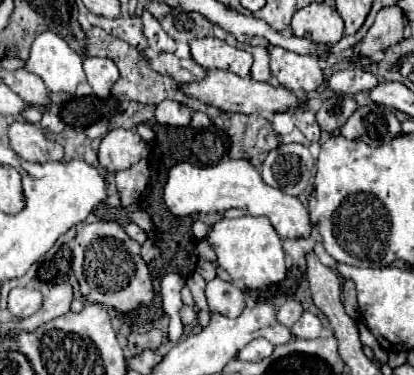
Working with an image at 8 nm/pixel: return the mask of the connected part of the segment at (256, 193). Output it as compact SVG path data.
M227 154L215 166L195 166L189 162L175 164L169 170L165 184L165 204L175 216L189 216L195 212L223 214L229 208L241 208L249 216L267 216L281 238L307 238L313 232L307 206L297 196L267 186L257 168L245 159L234 160Z

